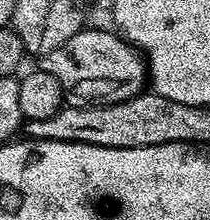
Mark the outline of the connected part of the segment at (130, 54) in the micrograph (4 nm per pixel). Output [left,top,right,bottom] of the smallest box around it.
[40,30,146,106]

